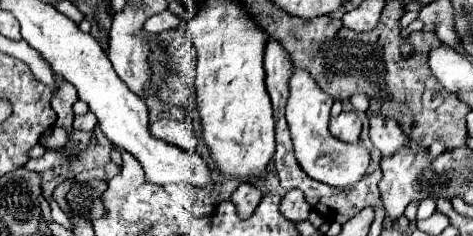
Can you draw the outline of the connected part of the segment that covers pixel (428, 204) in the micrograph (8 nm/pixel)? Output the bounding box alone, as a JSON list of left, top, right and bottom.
[416,197,436,220]

